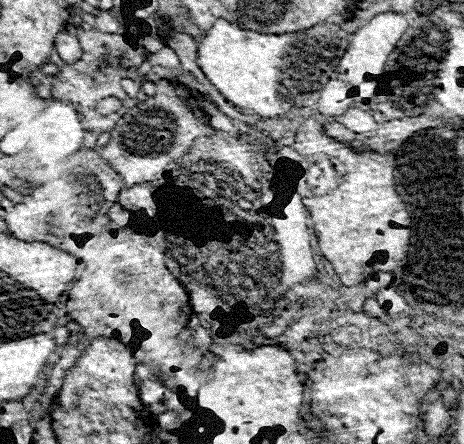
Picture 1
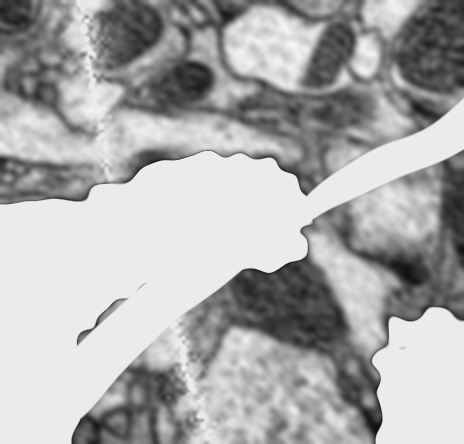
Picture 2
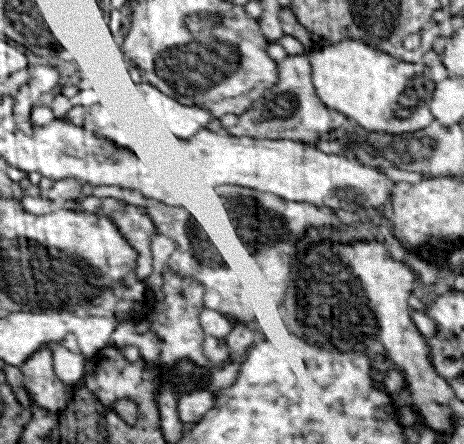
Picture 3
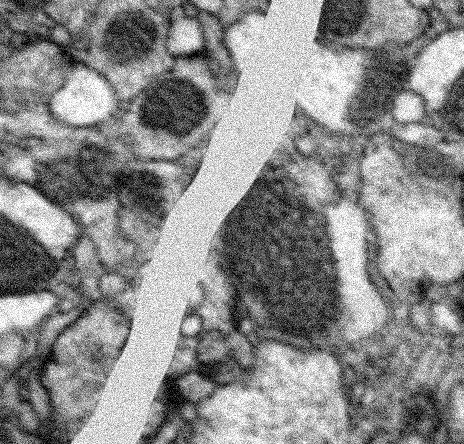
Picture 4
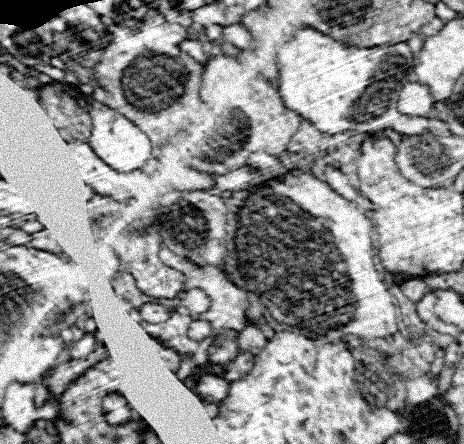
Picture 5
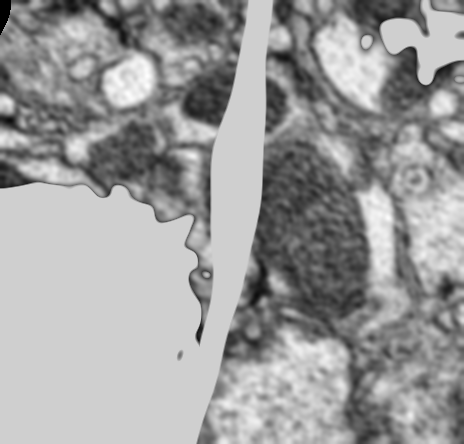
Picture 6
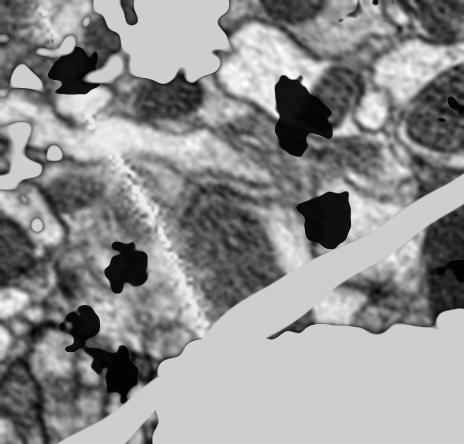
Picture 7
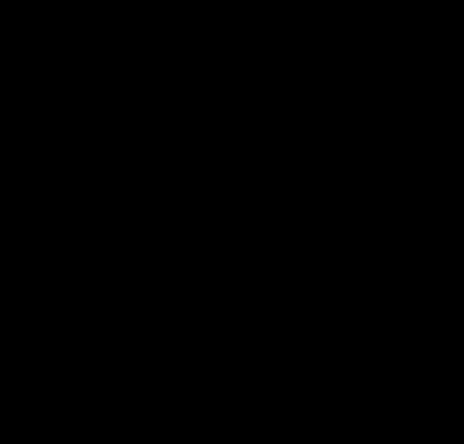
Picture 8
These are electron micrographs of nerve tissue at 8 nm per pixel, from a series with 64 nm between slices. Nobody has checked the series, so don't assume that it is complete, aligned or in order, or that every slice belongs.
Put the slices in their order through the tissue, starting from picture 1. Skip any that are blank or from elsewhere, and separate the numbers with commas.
1, 6, 4, 5, 7, 2, 3

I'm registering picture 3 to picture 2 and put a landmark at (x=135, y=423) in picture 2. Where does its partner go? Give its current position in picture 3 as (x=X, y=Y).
(x=143, y=414)

